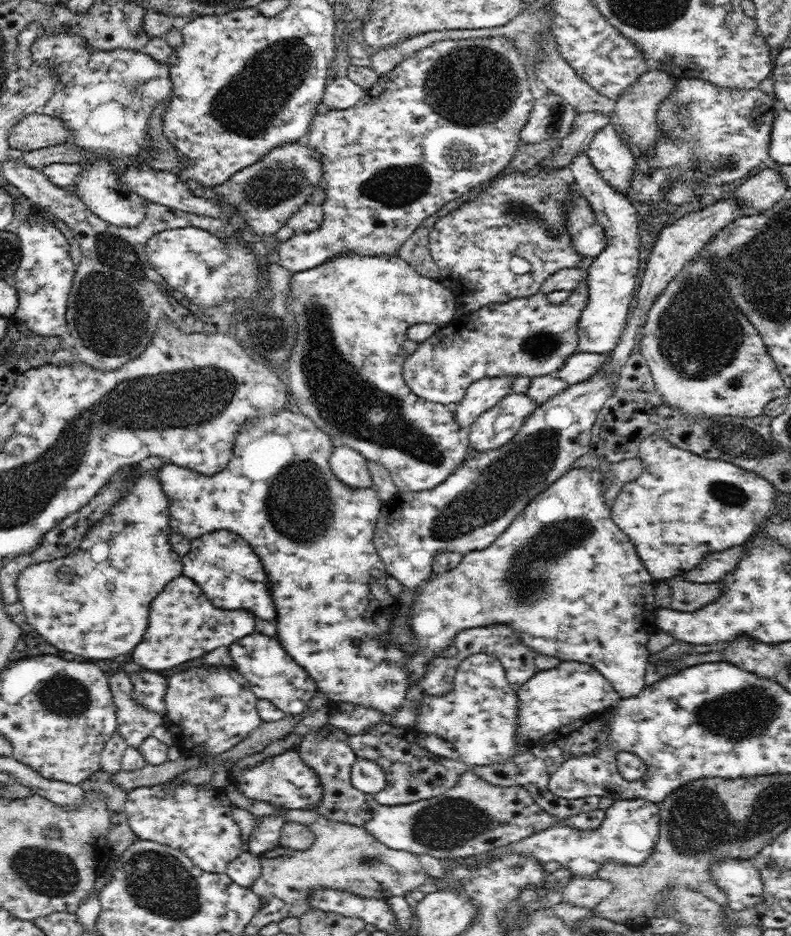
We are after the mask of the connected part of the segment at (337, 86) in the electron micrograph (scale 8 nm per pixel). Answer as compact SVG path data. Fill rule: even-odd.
M332 75L325 84L322 102L334 110L348 110L365 98L364 91L348 77Z

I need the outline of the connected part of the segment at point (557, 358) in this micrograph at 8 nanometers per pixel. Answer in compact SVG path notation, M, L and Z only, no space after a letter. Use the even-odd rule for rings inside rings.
M582 279L562 304L550 304L542 291L535 295L512 299L504 303L489 304L480 310L454 316L447 326L439 329L420 343L414 353L407 356L403 378L414 394L433 403L454 407L464 398L467 388L478 380L495 377L553 376L564 366L566 359L578 352L578 324L588 302L588 285Z

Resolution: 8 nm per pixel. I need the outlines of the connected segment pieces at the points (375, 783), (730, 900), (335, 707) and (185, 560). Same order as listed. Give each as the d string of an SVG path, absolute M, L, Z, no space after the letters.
M357 757L351 766L351 783L366 794L378 794L386 786L386 771L373 760Z
M726 859L712 864L711 880L727 894L727 907L735 911L755 905L761 899L763 882L749 860Z
M572 468L531 500L488 548L463 554L460 564L448 572L433 572L424 588L413 594L410 626L418 652L409 654L410 659L405 664L409 687L403 703L392 716L385 716L364 705L329 703L328 724L348 736L365 734L381 723L414 727L422 698L426 695L420 687L420 680L428 672L430 660L441 656L441 651L454 643L458 632L491 624L508 624L536 654L592 665L612 683L621 698L640 694L645 687L646 672L652 667L651 653L647 648L649 636L659 629L655 602L658 581L652 578L640 560L630 537L620 530L611 517L610 505L604 497L604 482L611 479L614 477L601 474L596 468Z
M229 530L208 532L191 541L190 550L182 557L183 575L198 584L206 599L220 609L245 609L259 619L276 621L276 606L270 596L268 573L249 542Z

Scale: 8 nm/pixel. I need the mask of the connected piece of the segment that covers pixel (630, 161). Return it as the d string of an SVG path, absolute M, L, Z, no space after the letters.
M613 122L596 134L585 153L588 155L592 167L598 170L598 174L608 183L608 186L611 186L616 192L628 195L628 192L632 190L630 182L632 182L632 177L635 176L637 163L630 148L621 138L622 130L620 125Z

